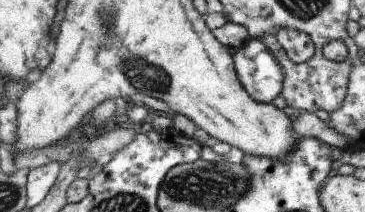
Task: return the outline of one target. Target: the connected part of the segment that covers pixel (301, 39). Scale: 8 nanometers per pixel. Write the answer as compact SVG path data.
M281 27L275 31L275 39L279 41L281 47L285 49L287 57L293 63L307 63L307 60L315 55L315 42L312 41L311 35L307 35L305 32Z

